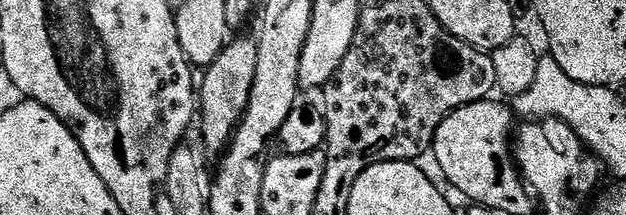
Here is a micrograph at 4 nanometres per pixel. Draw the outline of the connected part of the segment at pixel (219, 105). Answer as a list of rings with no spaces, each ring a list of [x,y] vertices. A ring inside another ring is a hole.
[[[236,37],[230,41],[221,56],[206,69],[204,86],[199,91],[199,125],[203,142],[211,152],[222,153],[230,145],[232,135],[247,110],[249,93],[257,70],[257,40]]]

